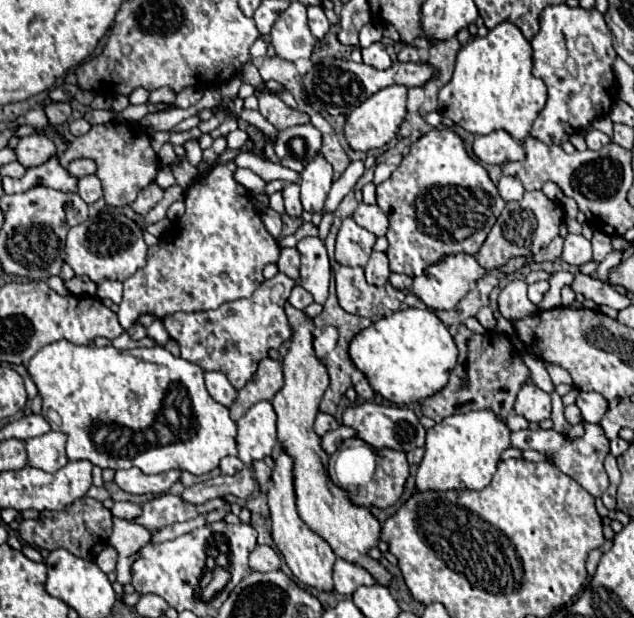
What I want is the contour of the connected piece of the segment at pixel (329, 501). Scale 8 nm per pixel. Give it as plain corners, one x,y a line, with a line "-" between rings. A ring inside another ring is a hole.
287,305
287,317
293,327
293,339
291,347
283,359
283,375
285,385
283,389
273,397
271,405
277,413
277,445
281,451
289,453
293,457
293,487
297,497
297,511
303,523
315,531
319,537
323,537
333,553
345,561
357,563
365,567
381,585
389,585
391,573
379,563
373,561
367,551
377,545
381,525
371,515
369,509
361,509
361,505
353,505
349,497
345,497
345,489
333,485
327,475
327,463
329,455
321,447
321,437
313,431
315,415
319,413
319,401
329,387
329,375
325,365
315,357
313,351
313,321
303,313

